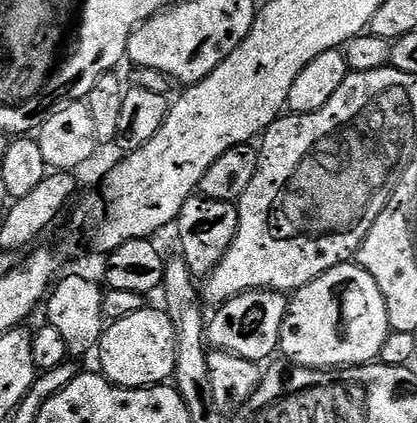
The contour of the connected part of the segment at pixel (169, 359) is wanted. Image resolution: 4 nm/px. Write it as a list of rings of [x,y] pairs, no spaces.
[[[147,306],[135,314],[127,314],[127,318],[119,318],[112,321],[105,331],[101,333],[100,352],[100,375],[111,381],[112,384],[117,385],[118,388],[152,388],[161,386],[172,377],[177,365],[177,331],[165,310],[160,307],[157,309],[153,308],[153,306]]]

